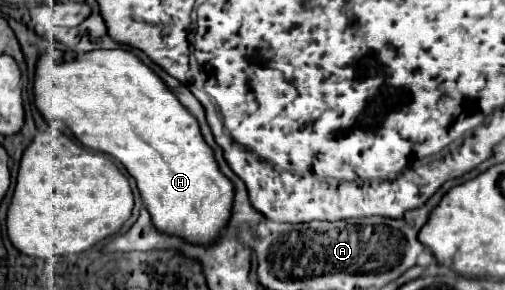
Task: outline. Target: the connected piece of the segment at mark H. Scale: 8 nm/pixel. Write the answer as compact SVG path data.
M120 48L92 50L72 62L52 64L44 52L36 62L34 104L48 122L62 120L80 144L110 154L122 162L128 174L136 180L142 200L160 230L184 234L186 240L196 244L212 242L214 234L220 234L228 220L228 206L232 206L232 182L218 170L212 148L204 142L196 118L166 88L162 78L142 64L138 56Z

